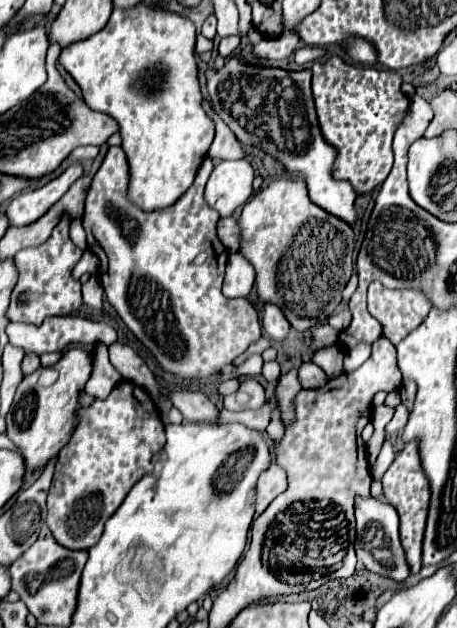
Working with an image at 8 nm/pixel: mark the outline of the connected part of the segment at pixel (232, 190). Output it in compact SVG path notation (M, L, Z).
M222 160L214 166L208 178L204 200L210 208L218 210L222 218L230 216L252 196L252 180L254 168L248 160Z

